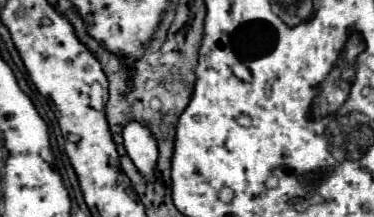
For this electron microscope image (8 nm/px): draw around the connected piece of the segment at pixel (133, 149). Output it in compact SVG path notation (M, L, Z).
M127 122L123 126L123 144L127 156L135 164L135 168L143 174L147 182L155 182L155 168L157 168L157 140L153 138L151 130L143 122Z

